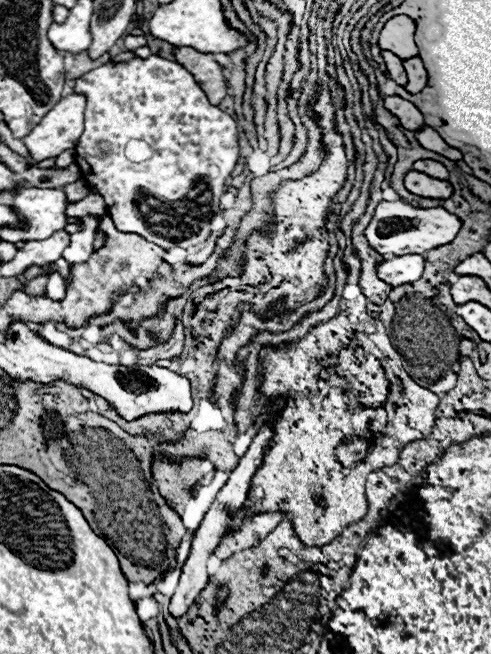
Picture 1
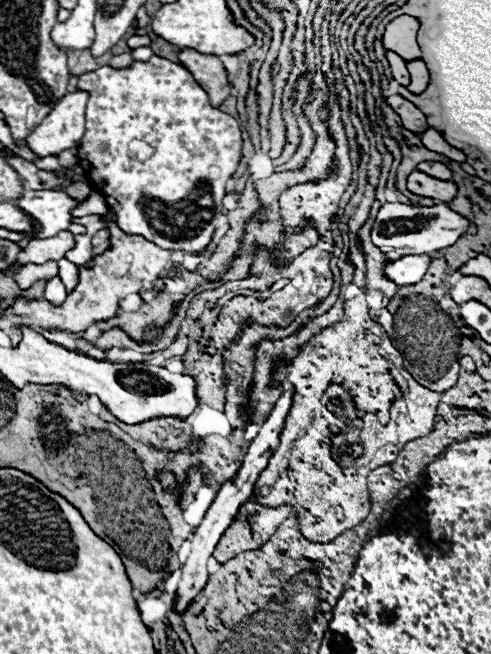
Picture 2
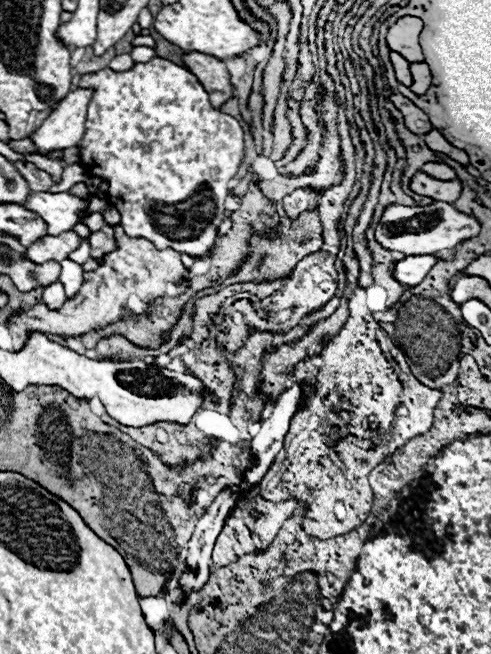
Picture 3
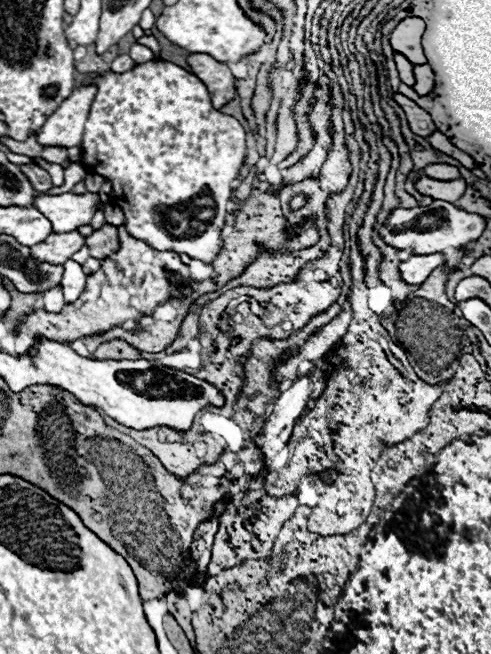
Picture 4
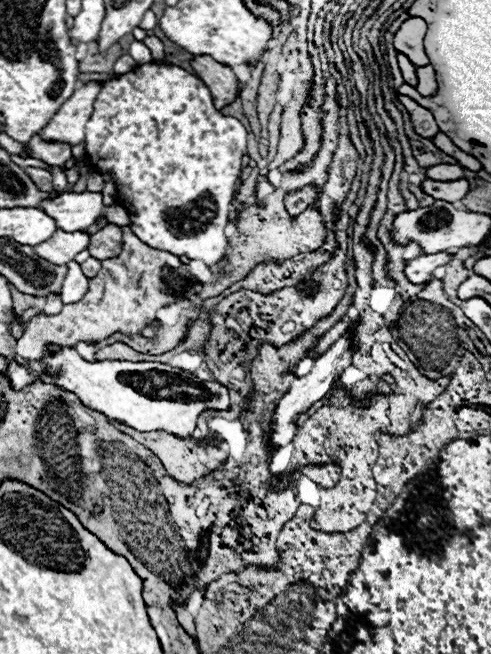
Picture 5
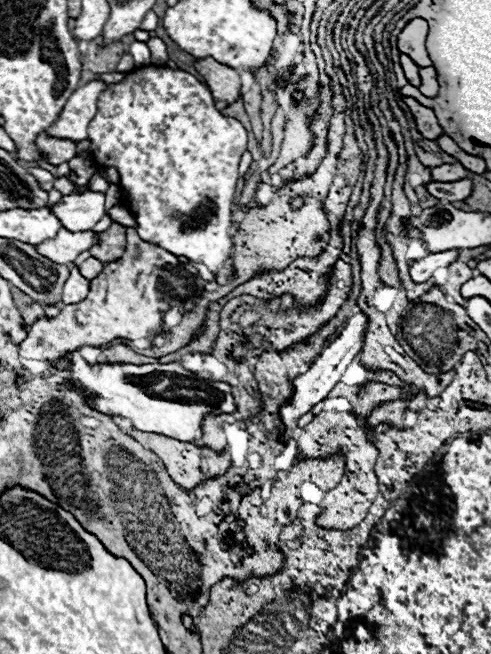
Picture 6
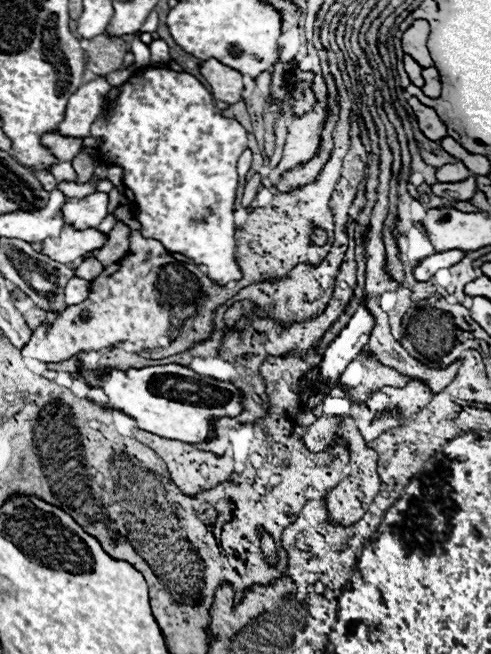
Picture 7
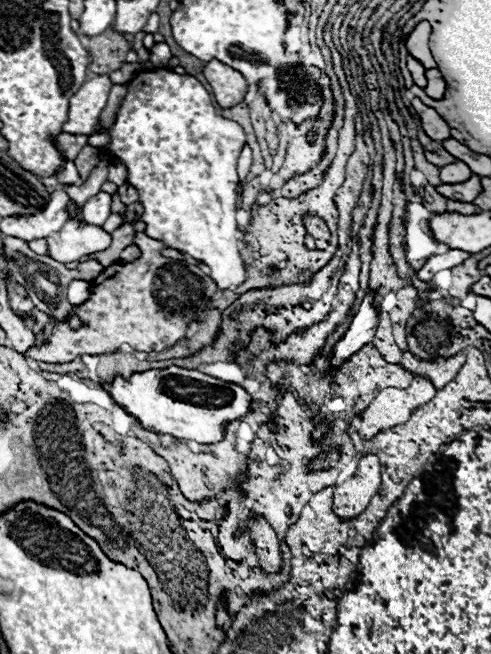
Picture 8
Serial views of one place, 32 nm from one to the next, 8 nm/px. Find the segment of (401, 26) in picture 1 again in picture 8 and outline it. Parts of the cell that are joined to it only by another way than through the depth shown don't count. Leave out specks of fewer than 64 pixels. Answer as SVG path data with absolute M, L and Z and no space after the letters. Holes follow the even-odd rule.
M424 20L424 22L418 22L416 28L406 36L406 50L410 56L414 56L424 68L436 68L436 62L430 54L430 48L428 48L428 38L430 38L430 24Z

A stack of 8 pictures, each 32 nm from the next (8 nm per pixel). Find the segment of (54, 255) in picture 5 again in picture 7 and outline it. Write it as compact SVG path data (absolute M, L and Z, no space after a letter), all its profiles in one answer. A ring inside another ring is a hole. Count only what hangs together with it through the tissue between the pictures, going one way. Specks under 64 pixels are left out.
M64 226L56 238L48 238L42 242L42 254L60 264L70 264L78 256L94 248L100 248L104 242L106 242L104 232L98 232L96 228L72 230Z

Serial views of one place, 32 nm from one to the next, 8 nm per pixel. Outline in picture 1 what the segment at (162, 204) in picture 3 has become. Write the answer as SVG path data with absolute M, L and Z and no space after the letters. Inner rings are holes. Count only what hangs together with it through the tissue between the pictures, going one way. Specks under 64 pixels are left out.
M154 54L148 58L134 56L120 64L106 62L80 76L74 92L86 96L84 132L76 144L76 164L86 184L104 198L114 226L120 232L144 236L144 240L162 248L190 248L206 242L210 236L210 218L220 212L218 200L224 192L224 180L238 162L236 122L208 102L182 64ZM132 142L138 142L146 150L126 150Z

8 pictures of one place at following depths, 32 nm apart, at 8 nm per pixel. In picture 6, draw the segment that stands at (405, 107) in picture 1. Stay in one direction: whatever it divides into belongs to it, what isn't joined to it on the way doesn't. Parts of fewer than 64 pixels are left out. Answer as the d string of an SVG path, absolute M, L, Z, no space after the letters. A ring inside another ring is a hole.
M404 96L402 100L410 108L410 112L414 116L414 122L416 122L416 128L418 128L418 132L422 136L426 136L428 140L436 140L436 136L444 134L440 124L438 124L438 120L436 120L436 116L434 116L434 112L430 108L424 108L414 98L408 98L408 96Z

